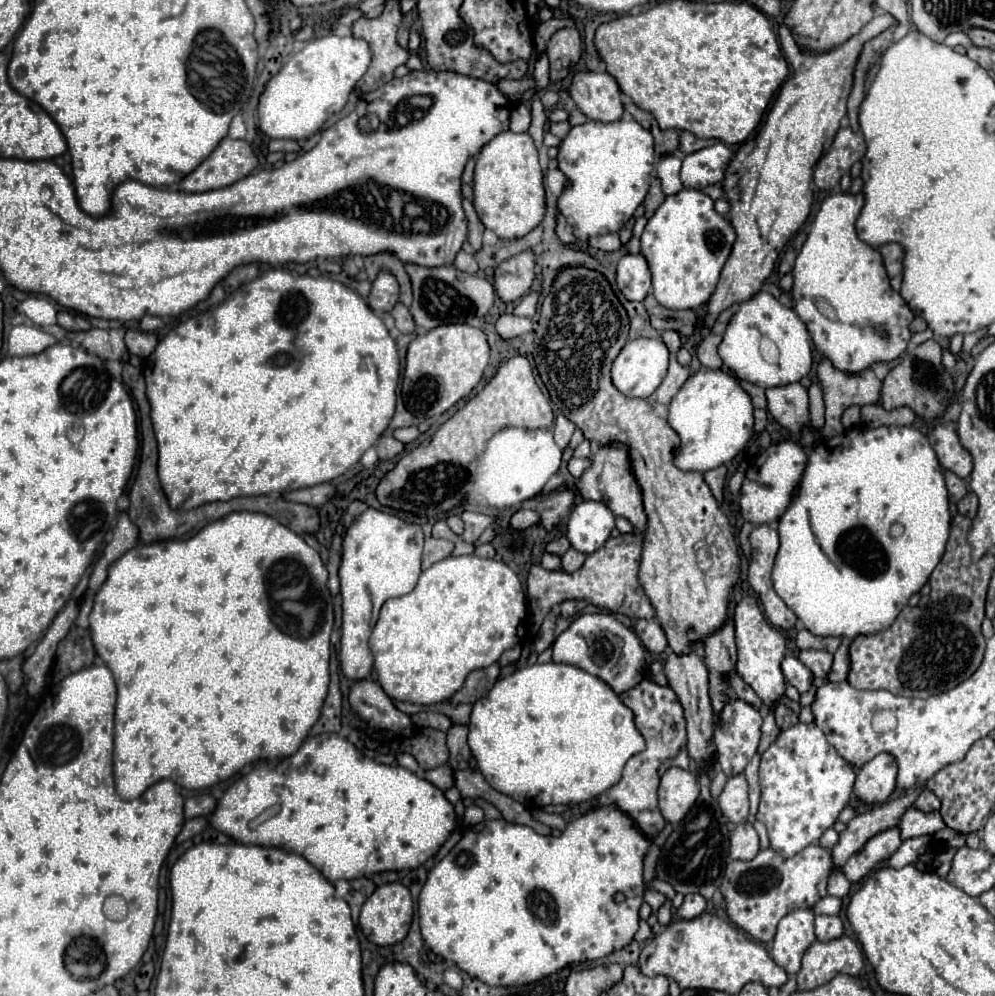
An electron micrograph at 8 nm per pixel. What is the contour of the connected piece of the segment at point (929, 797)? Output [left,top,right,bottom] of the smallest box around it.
[914,790,940,812]

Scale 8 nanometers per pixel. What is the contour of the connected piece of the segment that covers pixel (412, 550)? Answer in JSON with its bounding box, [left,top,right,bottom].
[340,510,424,680]

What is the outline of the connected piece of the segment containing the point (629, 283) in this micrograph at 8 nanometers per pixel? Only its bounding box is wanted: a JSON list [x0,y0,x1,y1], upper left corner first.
[616,254,652,302]

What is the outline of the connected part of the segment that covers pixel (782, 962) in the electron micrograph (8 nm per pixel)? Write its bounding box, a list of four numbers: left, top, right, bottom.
[772,910,814,976]

